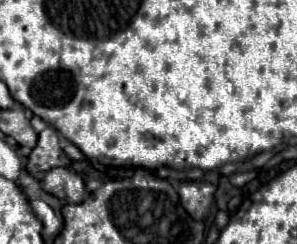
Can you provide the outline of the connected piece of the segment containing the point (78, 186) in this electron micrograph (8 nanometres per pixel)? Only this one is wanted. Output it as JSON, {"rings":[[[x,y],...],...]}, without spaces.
{"rings":[[[55,168],[49,170],[43,178],[43,188],[55,198],[67,200],[71,204],[83,202],[85,200],[85,186],[79,174],[67,168]]]}

